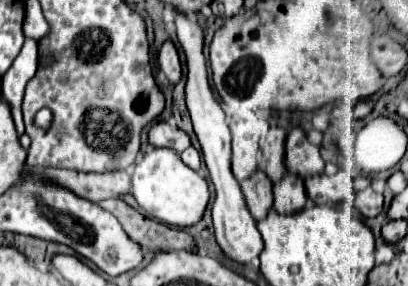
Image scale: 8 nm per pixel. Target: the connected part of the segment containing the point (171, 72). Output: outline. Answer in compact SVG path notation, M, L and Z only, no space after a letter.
M166 40L160 48L160 54L158 54L158 64L160 64L160 70L166 74L166 78L176 84L182 76L182 66L180 66L180 58L178 58L178 52L176 52L176 46Z

